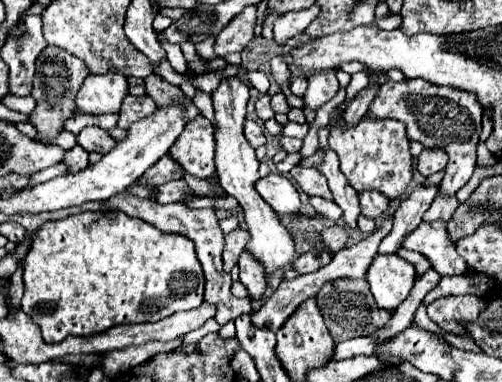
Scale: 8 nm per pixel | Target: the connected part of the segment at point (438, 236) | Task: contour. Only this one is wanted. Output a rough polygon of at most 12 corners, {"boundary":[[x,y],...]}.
{"boundary":[[423,221],[403,247],[425,255],[441,277],[463,275],[443,221]]}

